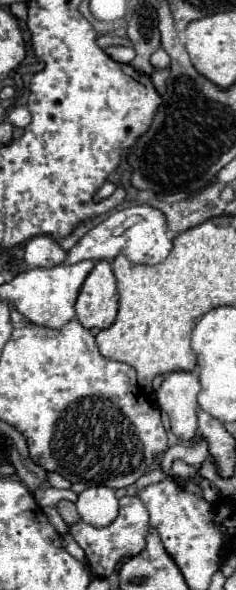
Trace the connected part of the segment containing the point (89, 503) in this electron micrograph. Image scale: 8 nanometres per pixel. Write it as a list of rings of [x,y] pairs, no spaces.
[[[87,487],[77,499],[77,511],[85,523],[105,527],[117,515],[117,497],[109,487]]]

